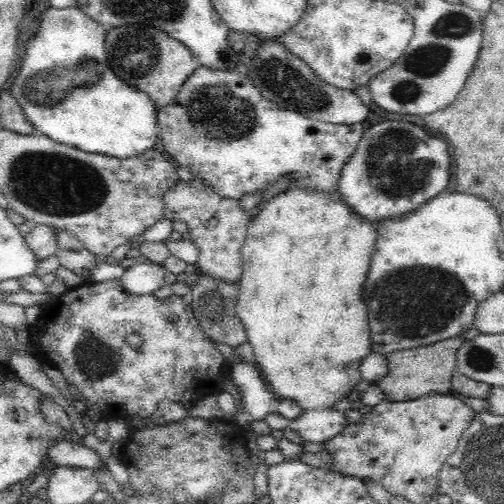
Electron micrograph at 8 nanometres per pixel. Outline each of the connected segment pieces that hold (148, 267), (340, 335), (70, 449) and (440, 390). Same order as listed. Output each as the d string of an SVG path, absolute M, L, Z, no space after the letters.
M147 261L129 265L119 281L126 292L137 295L153 295L166 284L166 270L162 265Z
M289 186L268 200L258 214L250 219L241 252L243 273L238 281L239 296L236 300L235 311L244 325L247 342L254 350L252 362L259 368L267 389L276 394L284 403L295 403L301 410L332 409L336 402L346 397L348 392L361 381L360 364L372 351L370 328L368 328L368 306L364 304L363 291L375 244L376 231L372 222L355 214L344 204L341 197L328 196L317 190Z
M63 439L55 441L46 457L57 466L72 466L74 468L87 468L96 473L100 466L104 466L100 455L94 450L81 444L73 444Z
M456 336L434 344L416 347L386 355L389 372L372 383L379 386L386 401L416 400L428 395L448 395L452 388L450 378L457 369L457 353L464 344L464 338Z

